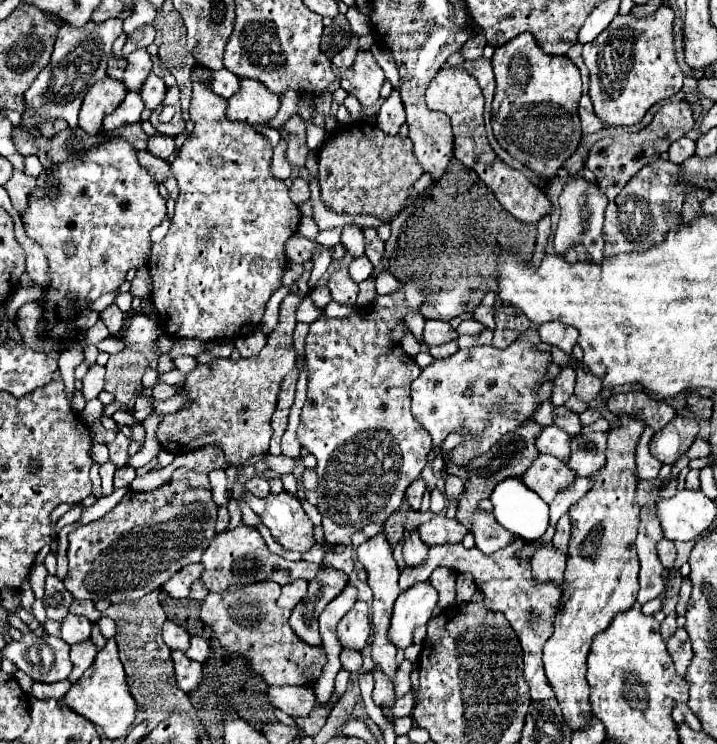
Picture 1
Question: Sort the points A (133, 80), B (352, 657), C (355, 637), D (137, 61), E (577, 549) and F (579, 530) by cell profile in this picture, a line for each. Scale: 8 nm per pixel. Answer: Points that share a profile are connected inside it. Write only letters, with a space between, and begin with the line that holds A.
A D
B
C
E F

